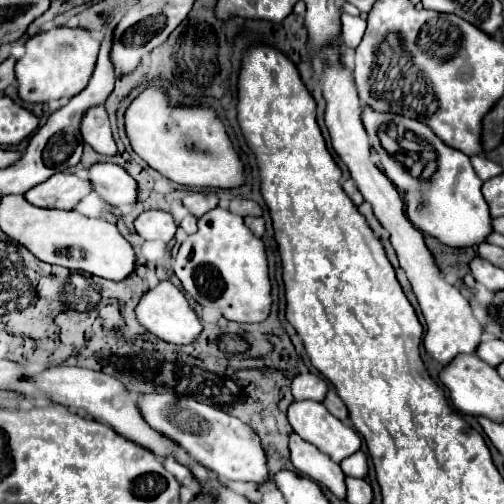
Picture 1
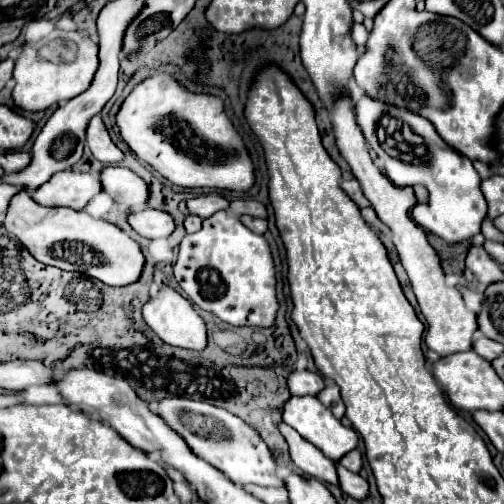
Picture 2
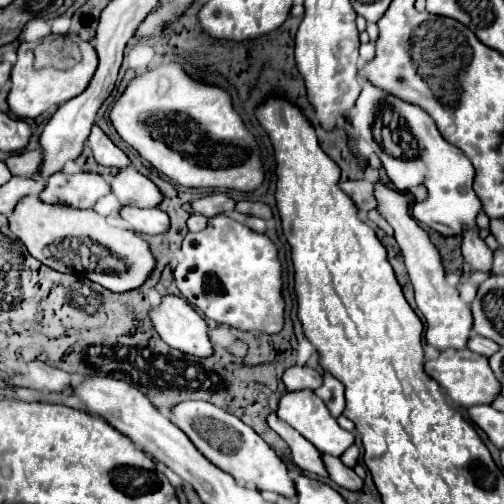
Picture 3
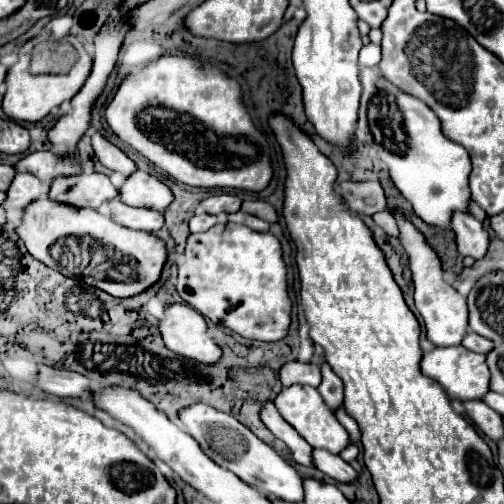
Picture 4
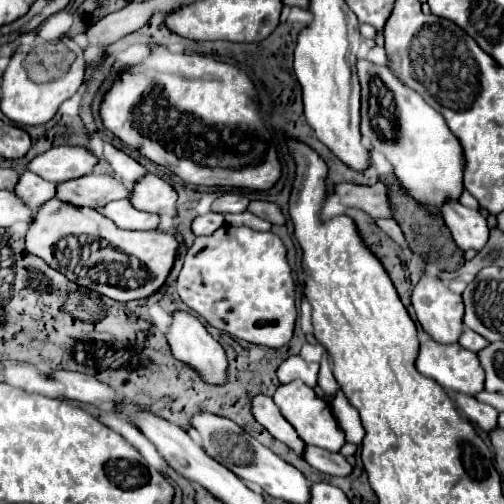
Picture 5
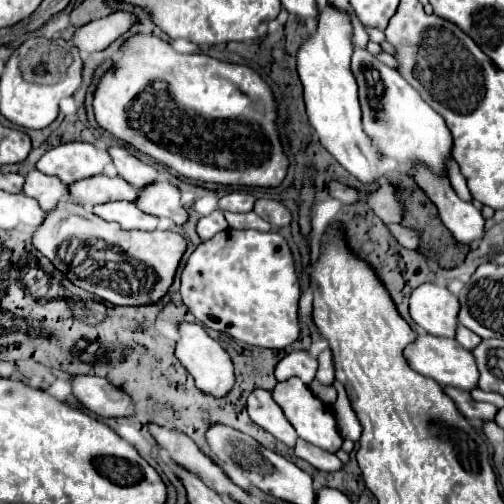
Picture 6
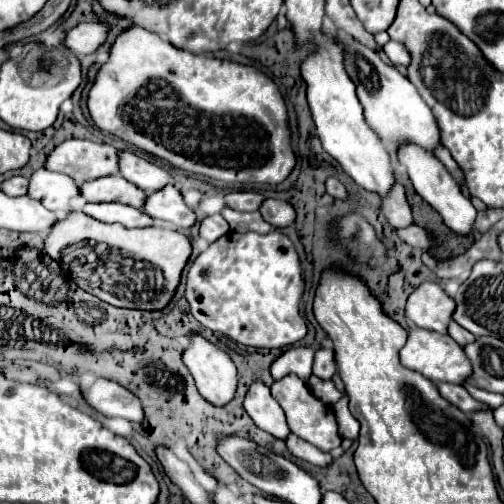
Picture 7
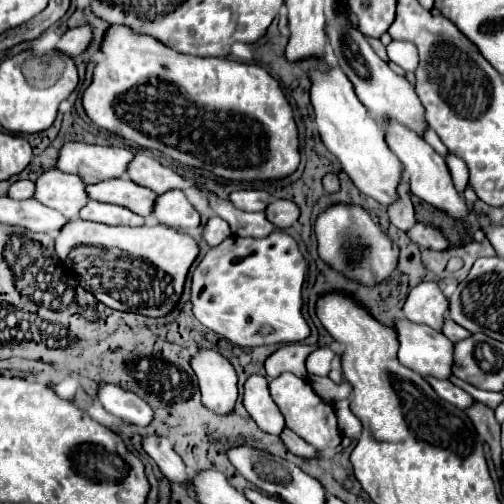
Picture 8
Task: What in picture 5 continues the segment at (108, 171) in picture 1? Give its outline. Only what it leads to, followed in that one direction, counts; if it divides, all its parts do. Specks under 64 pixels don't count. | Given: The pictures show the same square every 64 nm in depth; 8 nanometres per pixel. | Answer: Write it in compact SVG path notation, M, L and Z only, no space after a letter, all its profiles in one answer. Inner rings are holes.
M148 174L144 176L144 180L138 180L128 196L130 204L138 210L144 212L154 212L154 214L168 214L174 216L176 214L176 200L178 194L176 190L162 178L158 178L156 174Z

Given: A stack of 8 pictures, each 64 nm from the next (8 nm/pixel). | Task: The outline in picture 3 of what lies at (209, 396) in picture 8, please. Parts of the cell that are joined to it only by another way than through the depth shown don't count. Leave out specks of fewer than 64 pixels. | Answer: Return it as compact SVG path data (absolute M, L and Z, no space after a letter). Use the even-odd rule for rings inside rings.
M166 294L162 302L150 310L150 320L154 330L170 348L192 356L212 354L204 318L182 296Z

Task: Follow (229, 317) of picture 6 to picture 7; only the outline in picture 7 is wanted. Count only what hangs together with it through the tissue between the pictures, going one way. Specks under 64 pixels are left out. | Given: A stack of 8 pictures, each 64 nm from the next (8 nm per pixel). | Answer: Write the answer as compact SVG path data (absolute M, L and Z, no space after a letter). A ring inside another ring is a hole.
M278 230L268 234L258 232L228 232L212 242L196 256L186 278L186 300L192 316L206 328L232 338L238 344L256 348L284 348L296 344L306 336L306 324L300 316L300 296L304 280L300 274L300 260L288 236Z

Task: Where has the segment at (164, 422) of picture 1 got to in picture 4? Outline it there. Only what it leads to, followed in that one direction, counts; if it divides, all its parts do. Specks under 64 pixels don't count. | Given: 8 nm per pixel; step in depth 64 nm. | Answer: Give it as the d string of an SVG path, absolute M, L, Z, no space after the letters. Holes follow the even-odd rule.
M198 402L198 404L184 406L178 412L178 418L180 418L184 430L200 444L200 448L206 452L208 458L212 458L216 464L228 468L230 472L234 472L248 486L258 486L260 490L266 490L288 502L302 500L300 474L288 462L284 462L268 444L260 442L258 436L252 434L250 428L240 424L234 416Z

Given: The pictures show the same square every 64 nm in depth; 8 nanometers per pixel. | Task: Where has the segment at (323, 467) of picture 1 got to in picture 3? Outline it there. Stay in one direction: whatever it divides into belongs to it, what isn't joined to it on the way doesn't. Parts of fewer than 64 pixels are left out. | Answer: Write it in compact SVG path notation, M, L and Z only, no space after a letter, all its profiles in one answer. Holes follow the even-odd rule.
M276 414L268 416L268 426L286 440L286 444L292 450L292 462L300 470L306 470L306 472L316 474L320 478L328 478L328 470L324 468L320 450L316 450L312 444L308 444L308 440L304 440L292 426L284 424Z

